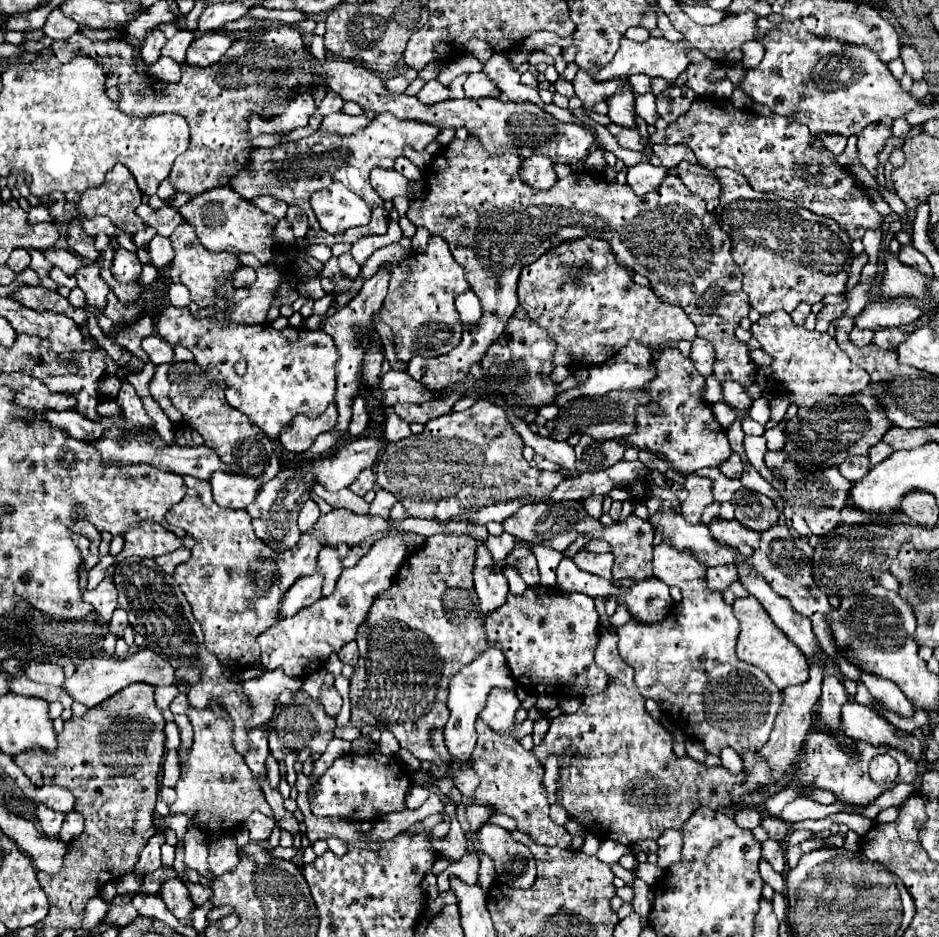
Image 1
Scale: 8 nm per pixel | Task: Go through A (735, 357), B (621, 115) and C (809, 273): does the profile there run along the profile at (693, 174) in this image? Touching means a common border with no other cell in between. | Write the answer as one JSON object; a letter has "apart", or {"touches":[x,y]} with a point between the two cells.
{"A":{"touches":[693,193]},"B":"apart","C":{"touches":[719,190]}}

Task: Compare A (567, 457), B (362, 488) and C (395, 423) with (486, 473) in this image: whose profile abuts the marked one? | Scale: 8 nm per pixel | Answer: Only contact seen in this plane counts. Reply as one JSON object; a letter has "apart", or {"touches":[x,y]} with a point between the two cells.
{"A":{"touches":[515,430]},"B":{"touches":[375,478]},"C":{"touches":[398,440]}}

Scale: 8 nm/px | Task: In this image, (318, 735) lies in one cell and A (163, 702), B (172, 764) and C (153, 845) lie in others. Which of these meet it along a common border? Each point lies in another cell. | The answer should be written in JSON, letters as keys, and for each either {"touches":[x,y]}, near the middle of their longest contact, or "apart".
{"A":"apart","B":"apart","C":"apart"}

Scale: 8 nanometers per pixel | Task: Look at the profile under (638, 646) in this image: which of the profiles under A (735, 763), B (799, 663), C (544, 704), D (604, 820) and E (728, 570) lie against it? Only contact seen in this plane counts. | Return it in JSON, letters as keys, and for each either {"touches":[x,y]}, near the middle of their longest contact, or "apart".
{"A":{"touches":[730,747]},"B":{"touches":[747,661]},"C":"apart","D":{"touches":[629,664]},"E":{"touches":[706,584]}}

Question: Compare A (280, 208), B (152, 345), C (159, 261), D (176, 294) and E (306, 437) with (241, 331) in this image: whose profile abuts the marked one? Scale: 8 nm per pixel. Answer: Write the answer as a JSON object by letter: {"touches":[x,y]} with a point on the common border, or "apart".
{"A":"apart","B":{"touches":[164,339]},"C":"apart","D":{"touches":[178,306]},"E":{"touches":[305,415]}}

